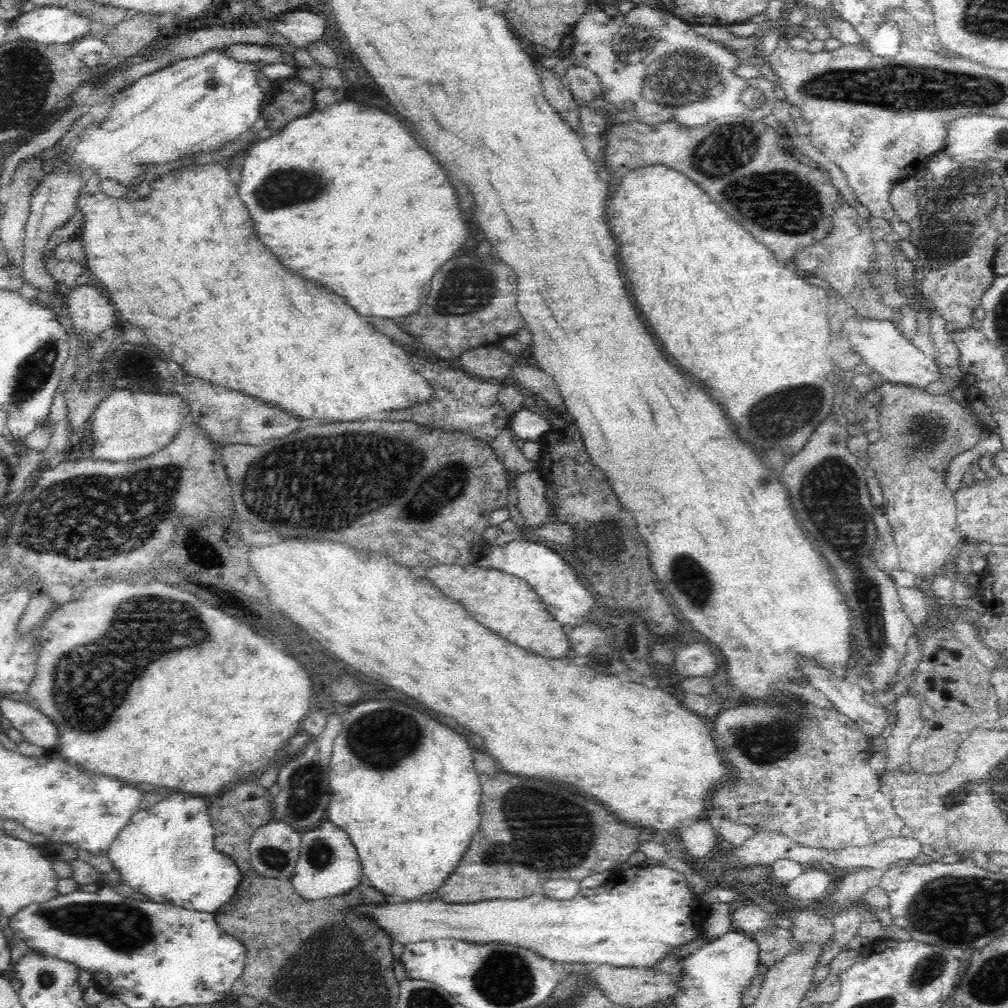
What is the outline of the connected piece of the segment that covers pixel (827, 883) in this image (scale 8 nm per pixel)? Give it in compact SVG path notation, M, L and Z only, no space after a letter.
M817 865L816 868L806 870L806 872L789 880L784 885L788 898L796 902L808 902L822 900L830 895L835 883L832 874Z

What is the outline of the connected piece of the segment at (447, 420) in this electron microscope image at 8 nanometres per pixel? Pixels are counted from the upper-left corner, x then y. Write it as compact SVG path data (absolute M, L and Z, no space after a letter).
M409 356L409 363L429 382L431 395L425 400L426 402L386 412L386 419L389 421L418 423L441 431L461 430L488 442L498 437L506 430L506 426L509 426L510 412L503 407L499 399L502 381L493 378L493 381L491 379L486 382L464 368L444 368L436 362L418 356Z

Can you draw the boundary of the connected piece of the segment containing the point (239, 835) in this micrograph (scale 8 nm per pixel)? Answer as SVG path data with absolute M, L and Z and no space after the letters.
M258 780L234 784L210 804L209 815L216 831L216 849L230 855L244 873L251 866L248 850L252 835L259 826L270 823L275 818L273 798L268 793L268 788L258 784Z

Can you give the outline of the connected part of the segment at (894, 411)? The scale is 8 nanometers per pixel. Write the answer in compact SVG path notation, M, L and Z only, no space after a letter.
M874 382L874 391L880 394L879 413L880 438L869 444L866 460L875 471L883 493L883 508L886 508L888 522L893 528L893 537L899 552L900 569L913 572L922 582L942 572L943 564L952 550L961 544L960 527L956 518L956 503L953 493L946 487L944 476L949 462L958 454L970 450L982 440L983 429L978 427L971 410L962 402L948 400L946 396L926 396L918 388L892 386L889 382Z

